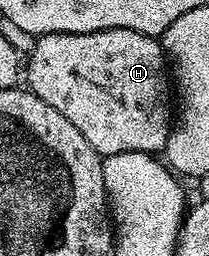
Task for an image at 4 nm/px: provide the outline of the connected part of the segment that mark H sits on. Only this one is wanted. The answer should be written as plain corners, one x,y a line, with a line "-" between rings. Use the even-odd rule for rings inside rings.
126,28
99,30
98,32
88,32
87,34
56,32
46,36
38,36
37,45
34,46
33,51
28,53
27,56
27,88
28,91
34,92
39,98
43,98
43,102
47,102
47,106
55,106
55,110
59,110
59,114
63,114
63,118
67,118
67,122
71,122
71,126
75,126
75,130
79,130
79,134
83,134
83,138
87,138
87,142
91,142
93,149
103,158
111,154
123,154
124,152
157,154
164,149
166,142
169,140
171,121
175,116
175,108
174,105
173,108
169,105
171,76
167,71
165,50
162,48
158,37
139,34
135,30
127,30

